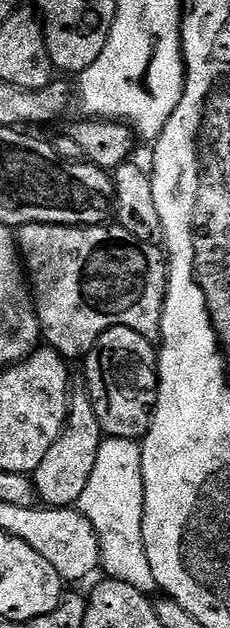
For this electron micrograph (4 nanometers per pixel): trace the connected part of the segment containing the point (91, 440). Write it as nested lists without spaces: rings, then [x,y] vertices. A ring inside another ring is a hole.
[[[73,389],[68,403],[68,425],[54,440],[50,452],[38,464],[31,474],[36,485],[37,499],[48,508],[72,508],[79,503],[82,492],[86,492],[86,480],[90,480],[90,472],[94,472],[94,464],[98,460],[98,448],[106,435],[98,424],[98,416],[94,412],[94,404],[90,400],[87,389]]]

